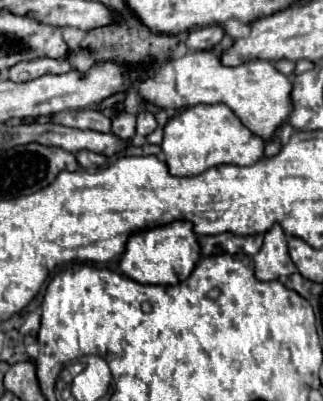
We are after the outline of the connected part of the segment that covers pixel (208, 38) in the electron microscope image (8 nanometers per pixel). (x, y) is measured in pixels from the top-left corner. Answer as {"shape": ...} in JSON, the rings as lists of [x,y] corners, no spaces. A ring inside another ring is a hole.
{"shape":[[[208,25],[202,29],[194,29],[188,39],[186,39],[186,47],[190,51],[202,51],[202,49],[214,49],[224,37],[224,31],[220,25]]]}

